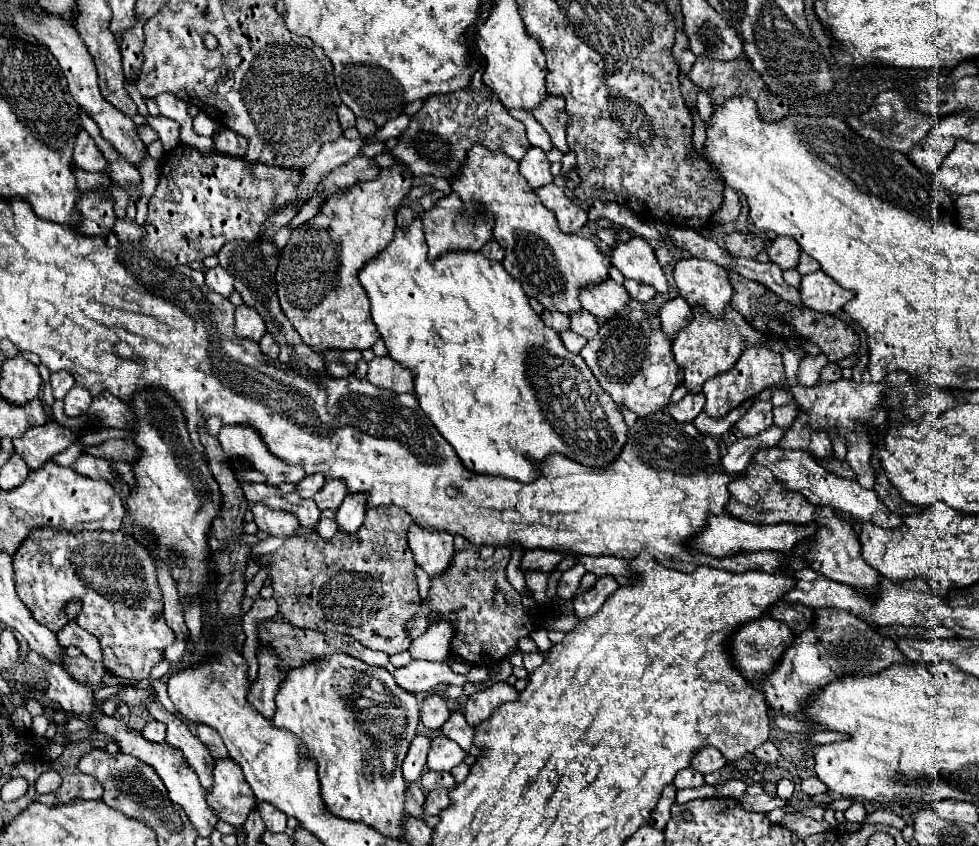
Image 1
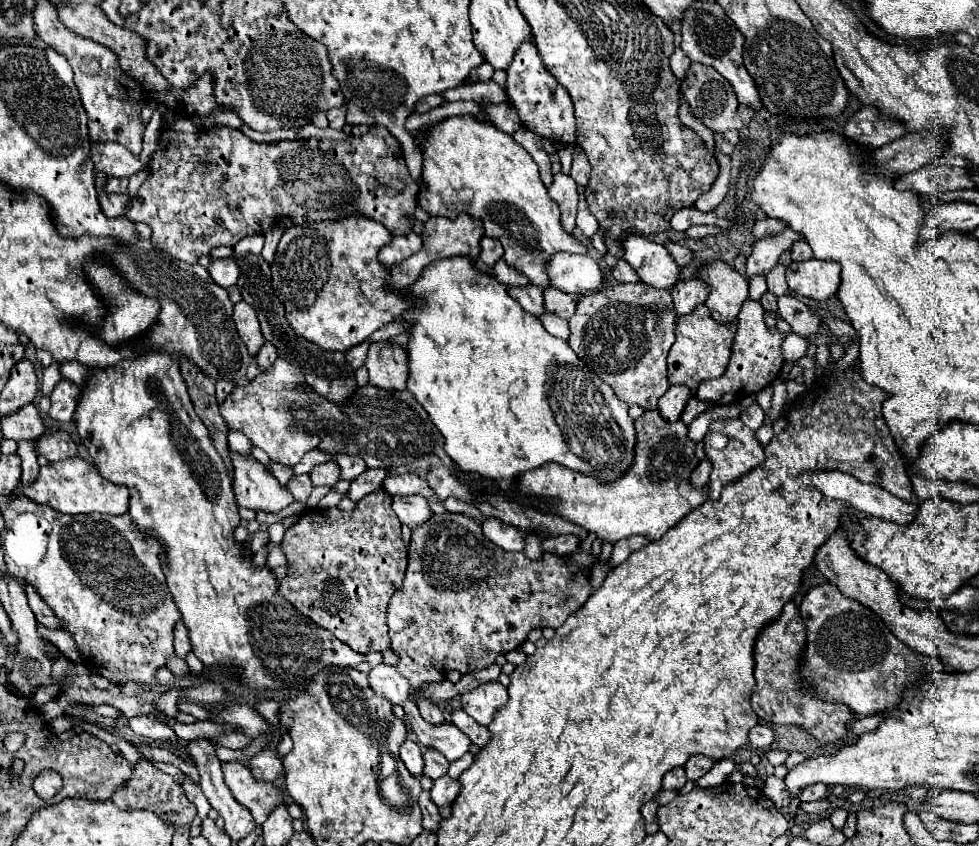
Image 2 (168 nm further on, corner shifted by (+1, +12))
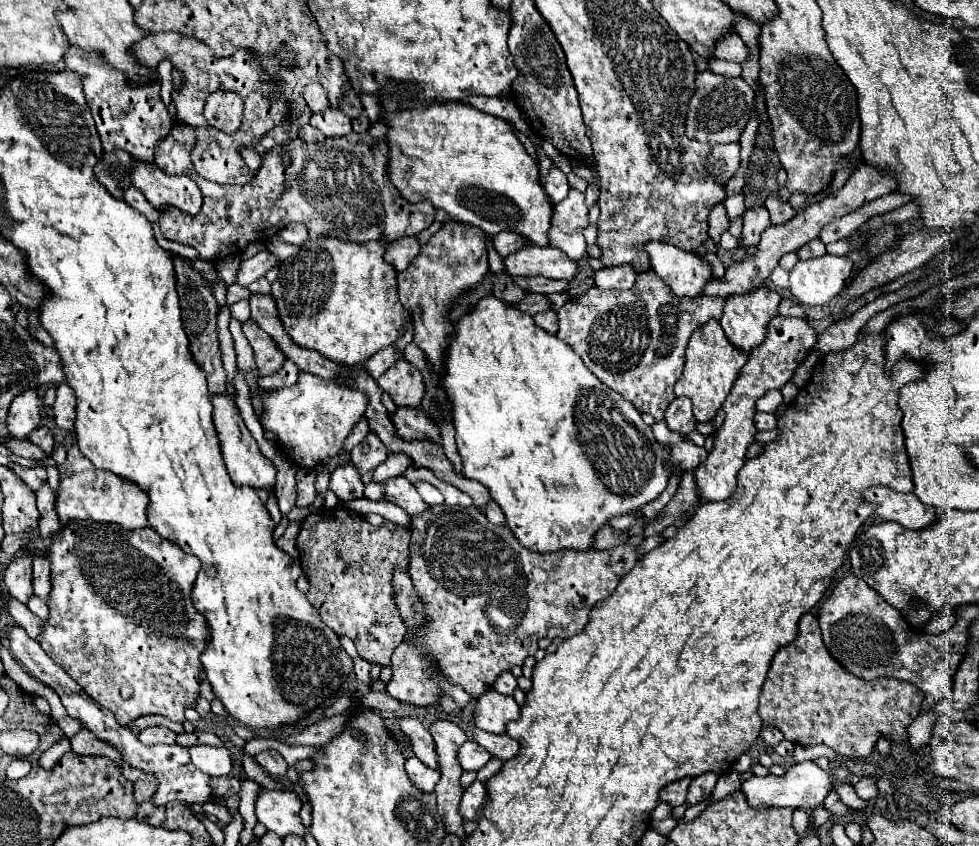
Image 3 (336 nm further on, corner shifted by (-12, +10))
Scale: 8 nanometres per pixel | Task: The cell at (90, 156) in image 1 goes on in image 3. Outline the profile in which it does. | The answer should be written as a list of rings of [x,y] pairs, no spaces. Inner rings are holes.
[[[133,161],[131,183],[153,207],[173,205],[191,215],[197,215],[201,209],[201,191],[187,175],[167,175],[157,165],[141,165],[141,161]]]

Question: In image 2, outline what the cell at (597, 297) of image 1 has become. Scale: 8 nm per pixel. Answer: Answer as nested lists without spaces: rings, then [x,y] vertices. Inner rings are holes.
[[[556,253],[546,261],[546,273],[552,287],[566,291],[568,295],[582,295],[584,291],[596,291],[602,287],[604,271],[588,255]]]

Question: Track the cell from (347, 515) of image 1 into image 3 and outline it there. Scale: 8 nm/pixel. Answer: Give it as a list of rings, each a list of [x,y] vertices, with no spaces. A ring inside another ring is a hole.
[[[391,453],[387,461],[383,461],[375,471],[373,471],[373,481],[389,481],[393,477],[399,477],[407,467],[411,465],[411,457],[405,453]]]

